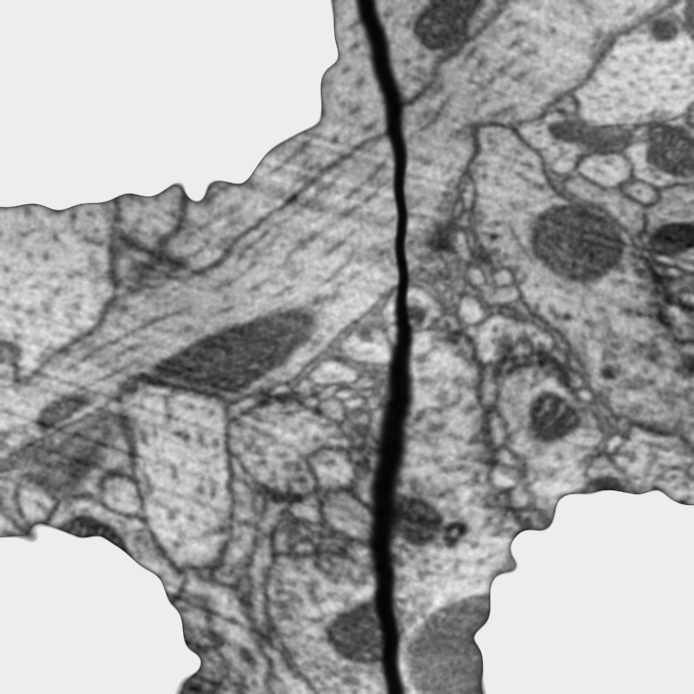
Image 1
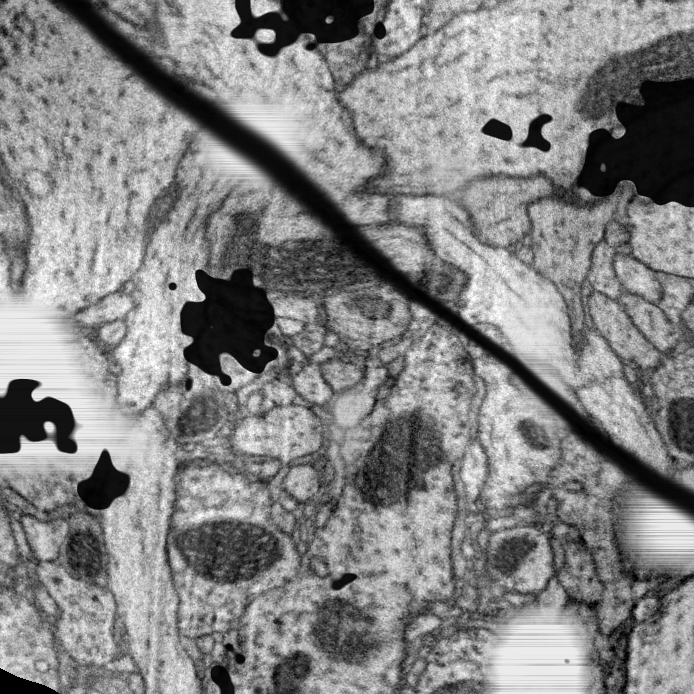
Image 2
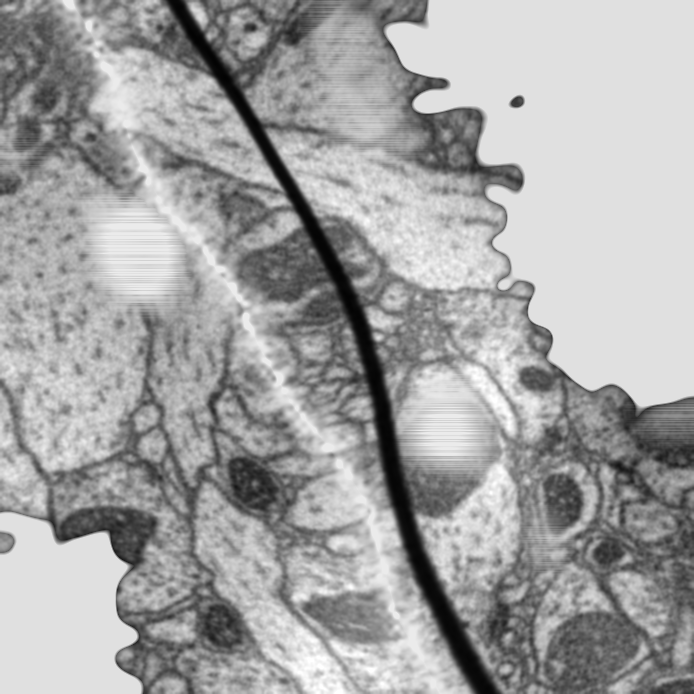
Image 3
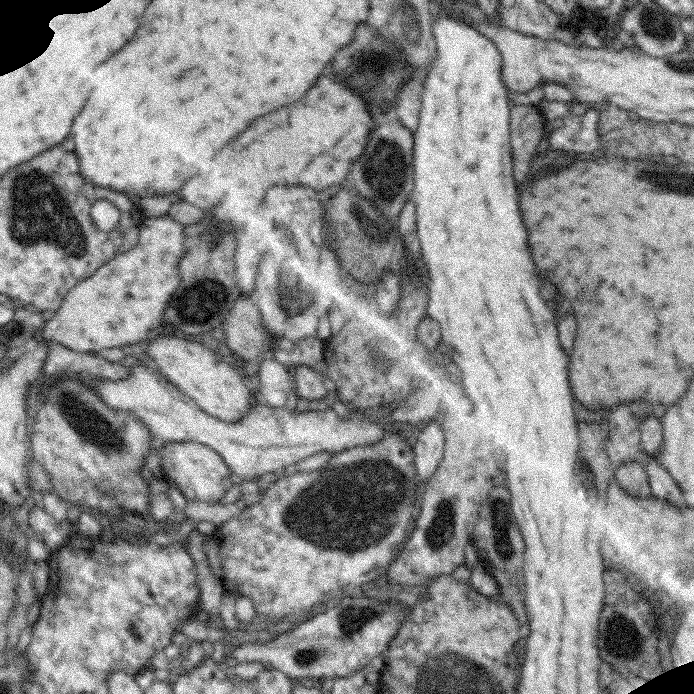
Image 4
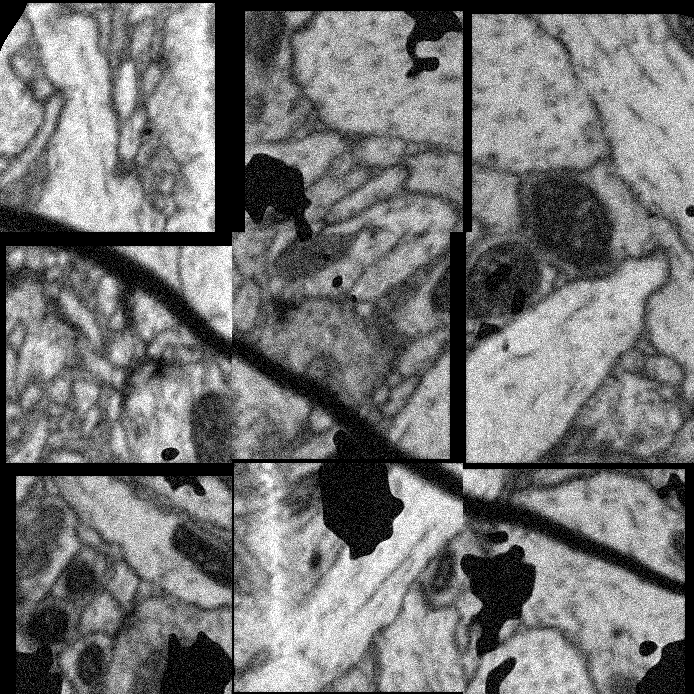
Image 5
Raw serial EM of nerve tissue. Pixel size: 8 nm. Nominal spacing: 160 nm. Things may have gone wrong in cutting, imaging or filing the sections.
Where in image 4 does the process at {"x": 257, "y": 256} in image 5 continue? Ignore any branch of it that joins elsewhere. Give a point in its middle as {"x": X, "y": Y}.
{"x": 247, "y": 331}

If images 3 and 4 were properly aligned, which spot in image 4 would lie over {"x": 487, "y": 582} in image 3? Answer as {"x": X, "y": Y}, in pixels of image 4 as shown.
{"x": 237, "y": 600}

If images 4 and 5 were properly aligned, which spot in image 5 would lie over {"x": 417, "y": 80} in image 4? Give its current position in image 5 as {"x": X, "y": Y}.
{"x": 595, "y": 242}

